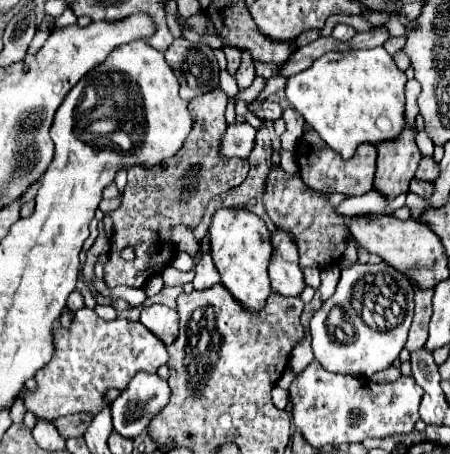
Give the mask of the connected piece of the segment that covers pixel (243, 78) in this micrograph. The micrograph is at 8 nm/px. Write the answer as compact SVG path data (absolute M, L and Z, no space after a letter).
M242 50L242 64L236 72L236 80L238 80L238 88L248 88L252 84L252 80L256 78L256 68L254 68L254 60L250 56L248 50Z

